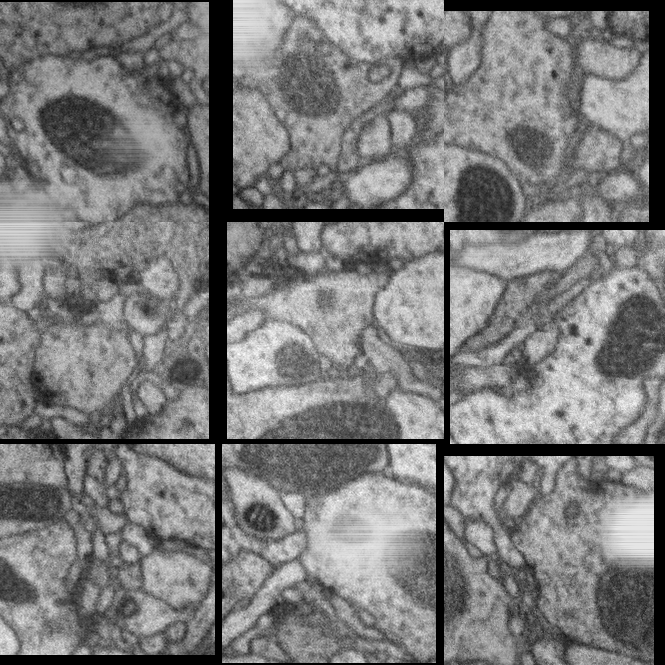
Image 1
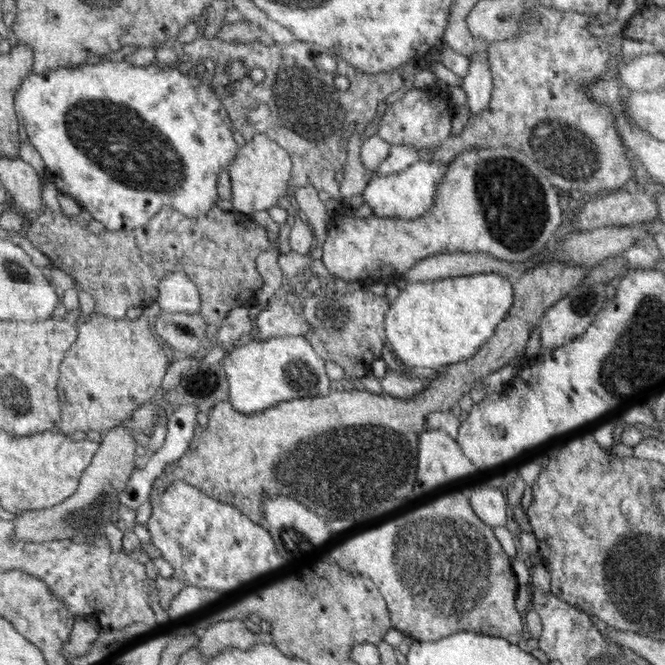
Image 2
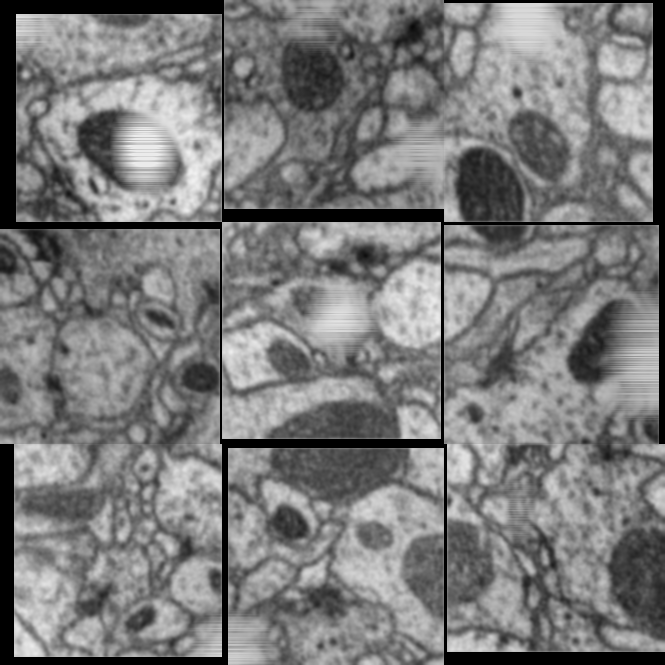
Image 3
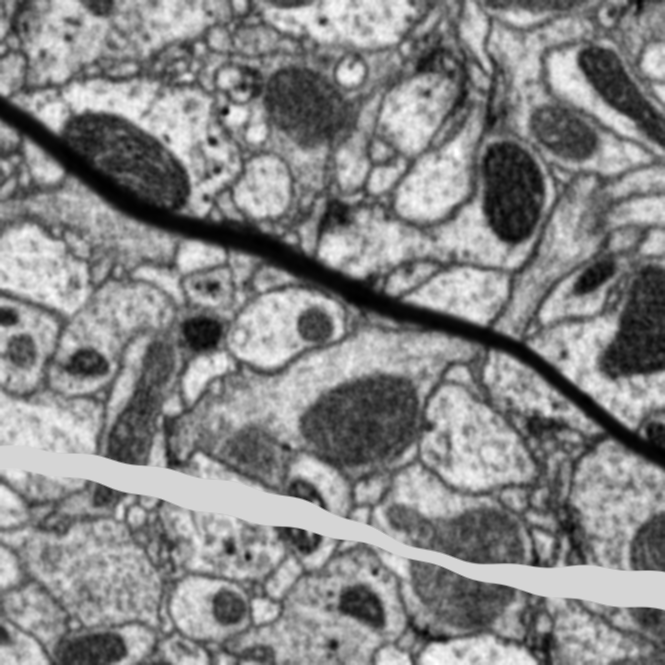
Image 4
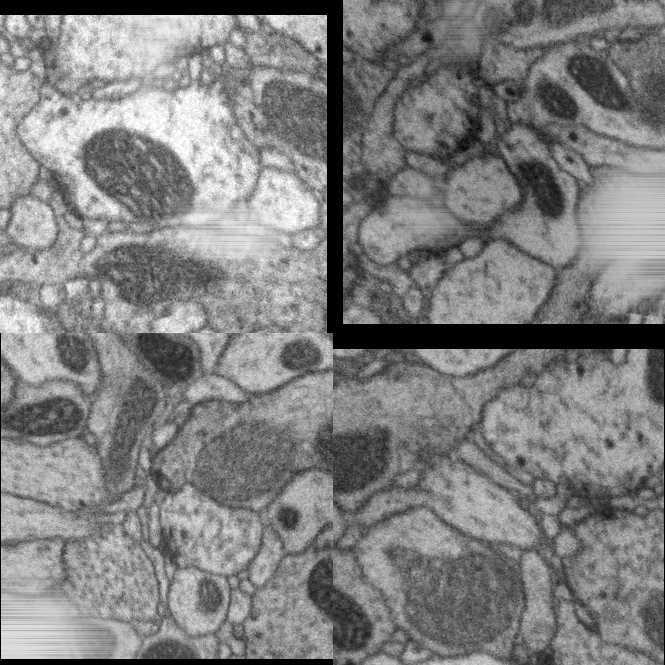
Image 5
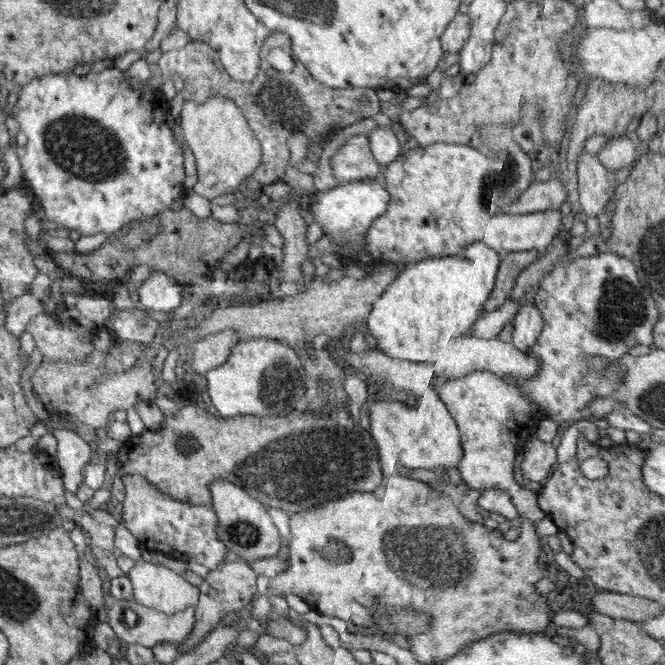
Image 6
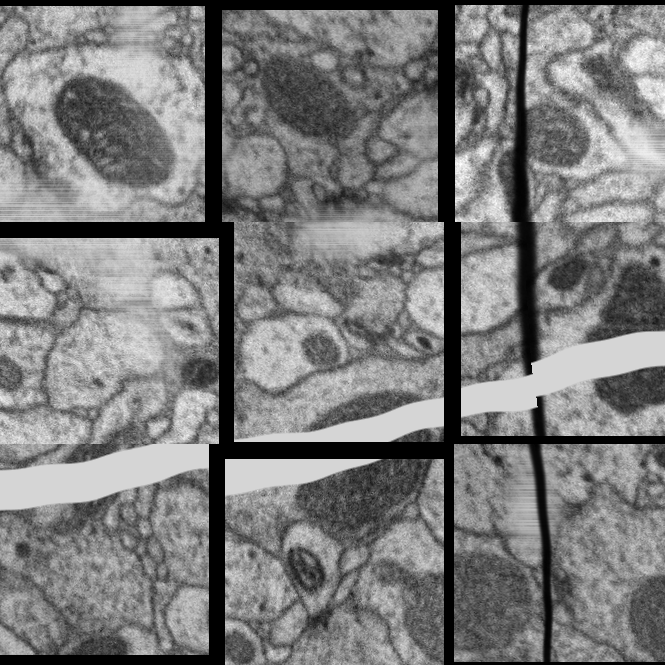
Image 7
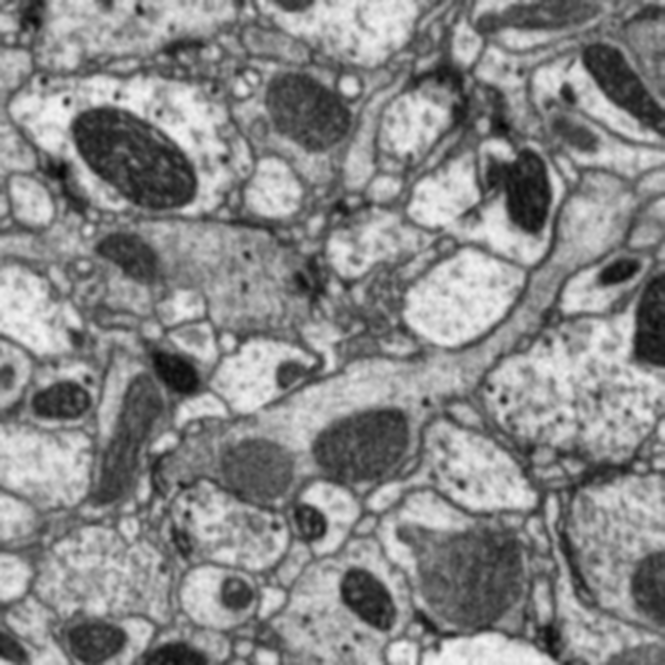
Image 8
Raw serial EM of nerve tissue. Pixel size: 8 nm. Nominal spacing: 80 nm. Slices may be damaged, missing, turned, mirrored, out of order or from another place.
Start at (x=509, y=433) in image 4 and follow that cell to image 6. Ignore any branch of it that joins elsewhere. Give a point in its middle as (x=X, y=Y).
(x=425, y=435)

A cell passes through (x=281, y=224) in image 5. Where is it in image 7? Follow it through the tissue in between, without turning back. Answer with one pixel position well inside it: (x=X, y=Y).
(x=258, y=169)

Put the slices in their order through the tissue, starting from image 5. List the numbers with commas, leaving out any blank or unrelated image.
5, 8, 4, 7, 2, 3, 1, 6

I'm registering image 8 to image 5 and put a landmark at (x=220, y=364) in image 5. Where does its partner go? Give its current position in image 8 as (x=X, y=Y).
(x=221, y=382)

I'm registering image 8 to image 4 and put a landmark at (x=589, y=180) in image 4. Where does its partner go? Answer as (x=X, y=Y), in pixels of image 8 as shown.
(x=597, y=180)

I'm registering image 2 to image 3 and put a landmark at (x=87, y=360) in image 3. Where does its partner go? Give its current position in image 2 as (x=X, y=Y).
(x=93, y=371)

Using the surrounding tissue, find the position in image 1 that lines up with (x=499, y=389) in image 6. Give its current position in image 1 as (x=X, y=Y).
(x=501, y=413)

